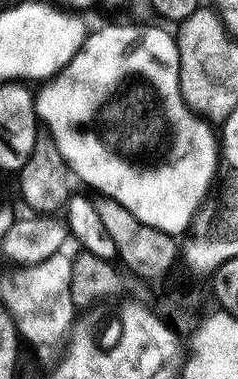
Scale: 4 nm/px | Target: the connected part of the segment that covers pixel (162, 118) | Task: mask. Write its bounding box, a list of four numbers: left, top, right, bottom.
[36,23,219,237]

